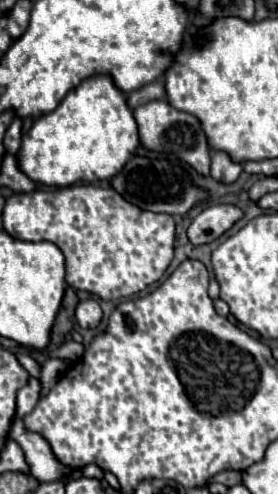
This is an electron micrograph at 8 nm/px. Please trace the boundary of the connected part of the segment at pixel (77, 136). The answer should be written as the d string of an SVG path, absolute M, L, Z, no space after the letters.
M95 75L71 89L55 111L41 115L33 123L23 135L17 159L21 171L35 183L65 187L77 181L105 181L115 177L137 147L137 121L125 93L109 75Z

